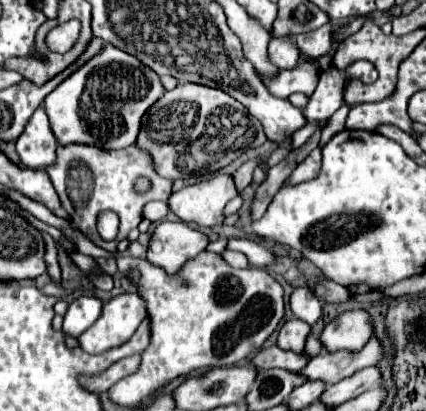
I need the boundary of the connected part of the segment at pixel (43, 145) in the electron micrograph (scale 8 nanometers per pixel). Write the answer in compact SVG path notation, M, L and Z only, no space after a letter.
M40 106L26 124L26 130L16 140L16 152L28 168L44 168L54 162L56 158L54 150L56 150L56 138L54 132L50 130L46 110L44 106Z

